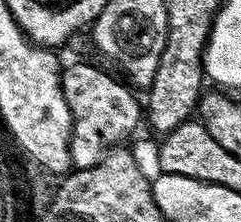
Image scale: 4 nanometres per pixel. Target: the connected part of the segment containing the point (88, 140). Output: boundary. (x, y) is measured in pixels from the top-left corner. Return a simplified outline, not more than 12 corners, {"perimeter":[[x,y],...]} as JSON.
{"perimeter":[[89,62],[62,69],[76,169],[140,122],[134,91]]}

